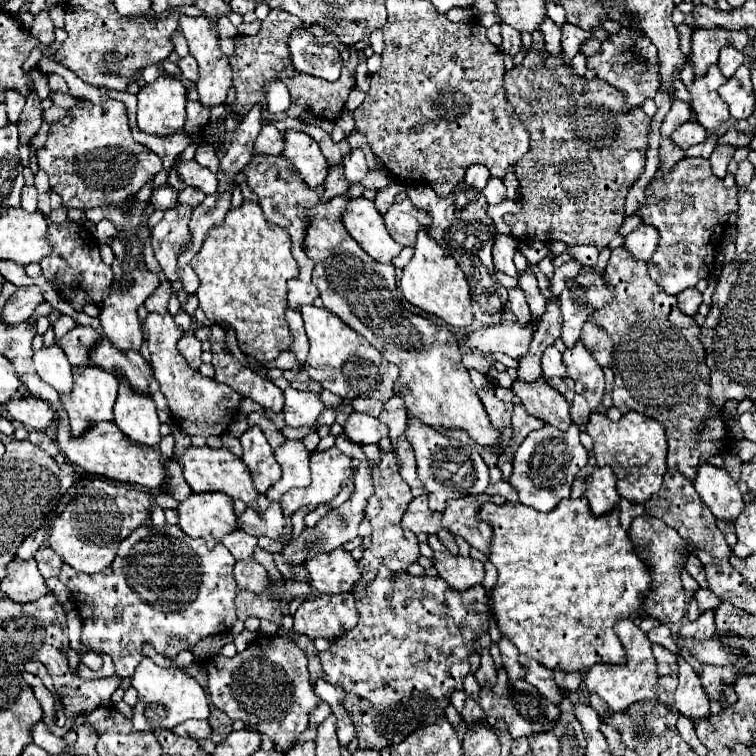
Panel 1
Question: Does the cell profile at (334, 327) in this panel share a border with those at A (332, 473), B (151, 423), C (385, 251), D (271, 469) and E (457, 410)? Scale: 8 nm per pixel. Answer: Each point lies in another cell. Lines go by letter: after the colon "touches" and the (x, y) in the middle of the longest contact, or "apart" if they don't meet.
A: apart
B: apart
C: apart
D: apart
E: touches (368, 343)

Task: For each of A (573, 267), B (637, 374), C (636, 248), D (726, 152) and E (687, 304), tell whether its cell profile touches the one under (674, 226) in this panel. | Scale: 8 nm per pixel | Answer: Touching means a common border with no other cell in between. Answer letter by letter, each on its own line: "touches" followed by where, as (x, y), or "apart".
A: apart
B: touches (656, 282)
C: touches (658, 238)
D: touches (711, 170)
E: touches (683, 289)

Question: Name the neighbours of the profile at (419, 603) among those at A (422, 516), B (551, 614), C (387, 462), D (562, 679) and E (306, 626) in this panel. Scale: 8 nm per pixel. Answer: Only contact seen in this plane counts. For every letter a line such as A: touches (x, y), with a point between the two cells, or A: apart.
A: apart
B: touches (488, 603)
C: touches (378, 572)
D: apart
E: touches (356, 617)

